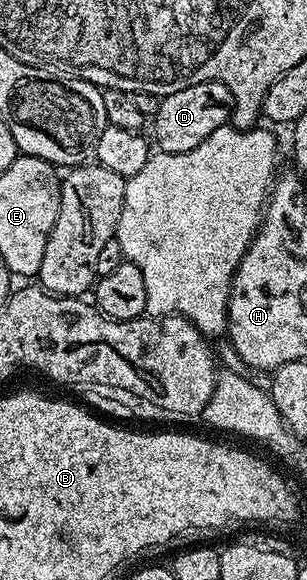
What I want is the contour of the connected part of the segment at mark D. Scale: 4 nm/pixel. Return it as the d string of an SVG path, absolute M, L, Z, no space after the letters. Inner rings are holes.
M201 82L180 88L180 92L172 92L161 99L159 110L152 117L153 141L156 146L158 141L157 149L164 154L192 152L192 148L196 148L196 144L204 144L216 128L231 121L233 108L232 92L228 92L228 88L219 82Z

